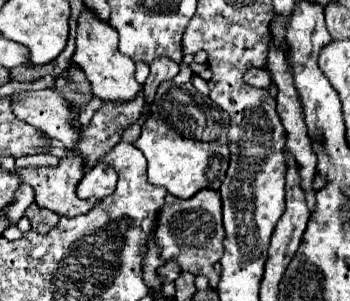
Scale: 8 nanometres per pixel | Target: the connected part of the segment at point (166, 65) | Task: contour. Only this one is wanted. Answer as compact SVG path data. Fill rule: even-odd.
M160 58L160 60L154 60L154 62L150 64L150 76L148 76L146 84L144 84L144 100L146 100L146 106L152 104L158 86L160 86L162 82L174 80L174 76L176 76L178 72L180 72L180 66L178 66L176 62L172 62L172 60L168 60L168 58L164 58L164 60Z

